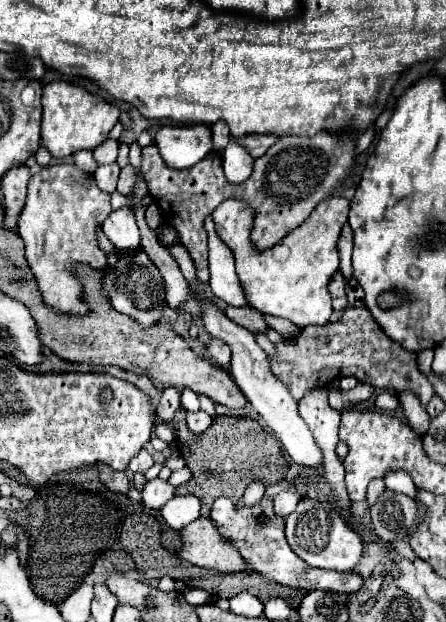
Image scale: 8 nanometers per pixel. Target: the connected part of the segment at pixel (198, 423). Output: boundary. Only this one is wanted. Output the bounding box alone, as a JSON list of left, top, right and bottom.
[186,410,213,434]

